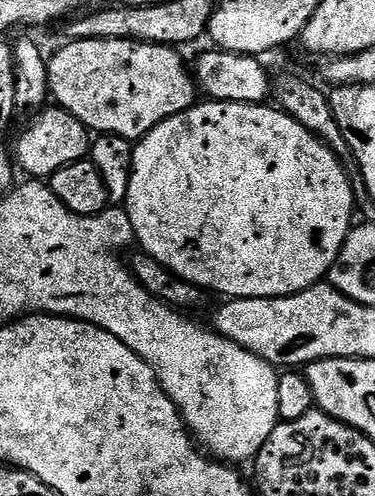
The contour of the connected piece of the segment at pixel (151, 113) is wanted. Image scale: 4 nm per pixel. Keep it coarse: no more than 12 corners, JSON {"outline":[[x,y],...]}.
{"outline":[[71,40],[50,95],[92,133],[137,142],[187,112],[182,51]]}

